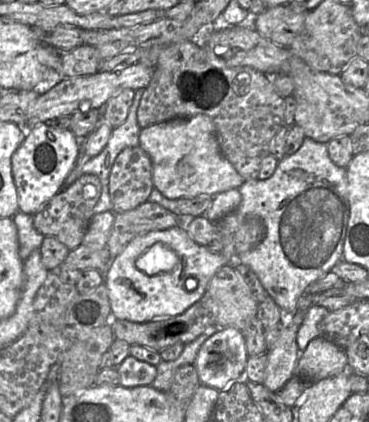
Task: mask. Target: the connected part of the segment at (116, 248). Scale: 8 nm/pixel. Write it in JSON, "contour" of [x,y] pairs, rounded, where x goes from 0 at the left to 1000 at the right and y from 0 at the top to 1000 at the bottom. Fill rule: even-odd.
{"contour":[[[401,474],[344,502],[312,505],[290,578],[301,611],[322,604],[374,559],[482,533],[491,533],[491,517],[480,507]]]}

